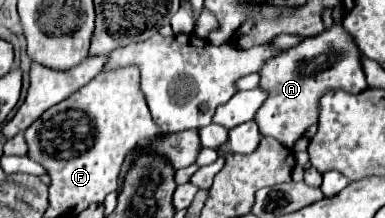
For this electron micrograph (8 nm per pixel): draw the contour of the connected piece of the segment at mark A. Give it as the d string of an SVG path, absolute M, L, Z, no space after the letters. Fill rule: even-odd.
M335 20L335 24L329 30L321 32L319 36L305 38L299 46L281 52L277 58L271 58L265 64L265 68L259 70L259 74L261 74L261 86L269 90L269 98L265 100L261 110L257 112L255 122L259 124L259 130L263 136L271 136L275 140L281 140L287 148L293 148L295 140L301 138L303 132L311 124L317 124L317 102L327 90L345 90L345 92L357 94L367 88L365 72L361 66L361 50L357 48L357 44L349 36L349 32L343 30L341 20Z

